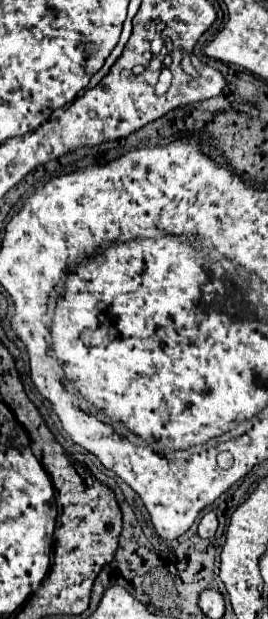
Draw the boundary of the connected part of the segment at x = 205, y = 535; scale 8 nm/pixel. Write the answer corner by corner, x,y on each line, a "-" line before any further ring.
210,511
210,513
206,513
206,515
202,517
202,521
200,521
200,525
198,525
198,535
200,535
202,539
210,539
210,537
214,537
216,529
218,529
218,519
216,519
216,513

